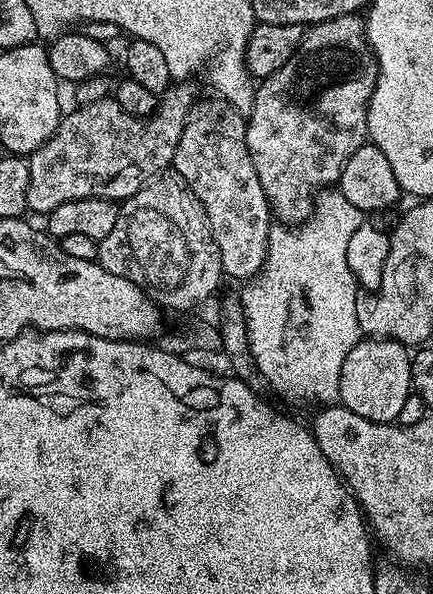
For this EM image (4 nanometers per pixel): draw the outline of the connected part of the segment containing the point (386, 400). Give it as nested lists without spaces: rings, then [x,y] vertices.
[[[366,337],[347,352],[347,360],[343,360],[343,372],[339,376],[339,402],[346,406],[355,416],[363,416],[372,422],[396,423],[403,404],[409,399],[413,381],[411,380],[410,351],[402,342],[394,342],[391,338]]]

